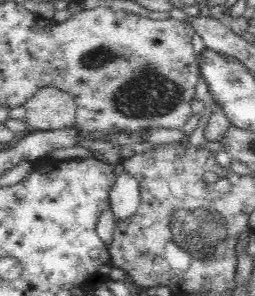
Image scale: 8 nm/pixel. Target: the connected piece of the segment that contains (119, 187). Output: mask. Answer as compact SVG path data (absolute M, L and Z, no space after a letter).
M121 172L109 196L109 208L113 211L115 222L128 221L138 211L141 202L140 182L132 174Z

